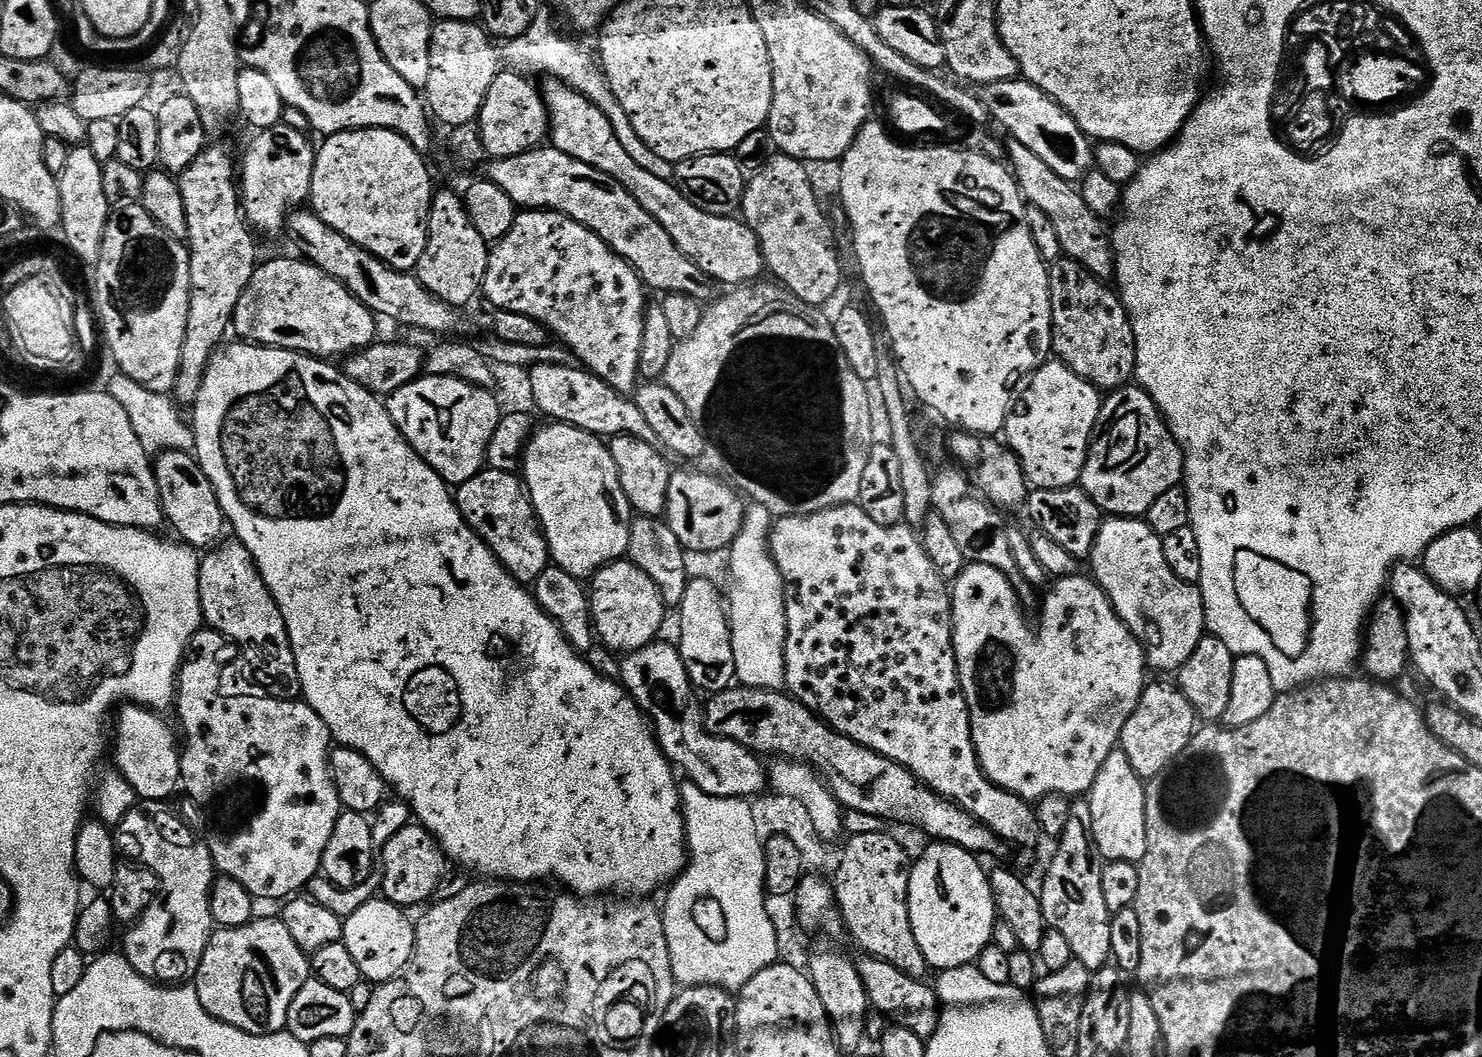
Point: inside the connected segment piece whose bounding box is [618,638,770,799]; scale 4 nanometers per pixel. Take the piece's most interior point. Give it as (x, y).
(657, 679)

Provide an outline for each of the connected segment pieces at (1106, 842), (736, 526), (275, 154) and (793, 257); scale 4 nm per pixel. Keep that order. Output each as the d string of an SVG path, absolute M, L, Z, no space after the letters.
M1123 750L1112 752L1110 758L1102 762L1102 770L1098 770L1098 778L1094 778L1094 786L1086 799L1092 819L1091 843L1105 861L1139 865L1146 854L1145 787L1145 781L1141 780L1134 766L1130 766L1130 758L1126 758Z
M673 471L668 491L666 519L678 542L689 553L720 552L731 549L736 535L742 530L746 504L732 484L707 471Z
M282 123L272 128L261 128L255 133L252 145L244 152L244 165L238 168L238 191L244 219L257 233L265 232L268 236L276 236L285 231L288 215L297 211L300 204L309 199L312 194L312 175L316 165L316 148L307 139L305 133L291 129Z
M783 154L772 155L757 172L751 173L744 185L742 219L758 238L767 271L777 276L773 277L782 285L783 291L789 296L797 296L810 306L820 308L835 298L836 291L844 280L844 268L840 265L840 252L836 249L837 229L829 213L824 213L824 208L812 189L812 180L804 168L807 168L805 161Z

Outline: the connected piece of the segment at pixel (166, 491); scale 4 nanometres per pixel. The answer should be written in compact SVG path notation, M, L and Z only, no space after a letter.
M170 449L155 457L154 467L164 515L167 523L172 523L173 530L177 532L175 535L190 548L211 550L217 547L225 539L224 511L220 508L210 478L206 478L202 466L196 463L195 455L191 451Z

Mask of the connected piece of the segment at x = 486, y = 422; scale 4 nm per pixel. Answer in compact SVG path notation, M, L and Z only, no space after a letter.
M421 375L419 380L402 386L387 397L386 407L394 426L398 426L410 447L444 479L445 484L459 486L470 482L470 478L486 467L490 438L494 438L494 430L498 430L502 415L497 397L495 391L479 388L457 376Z

